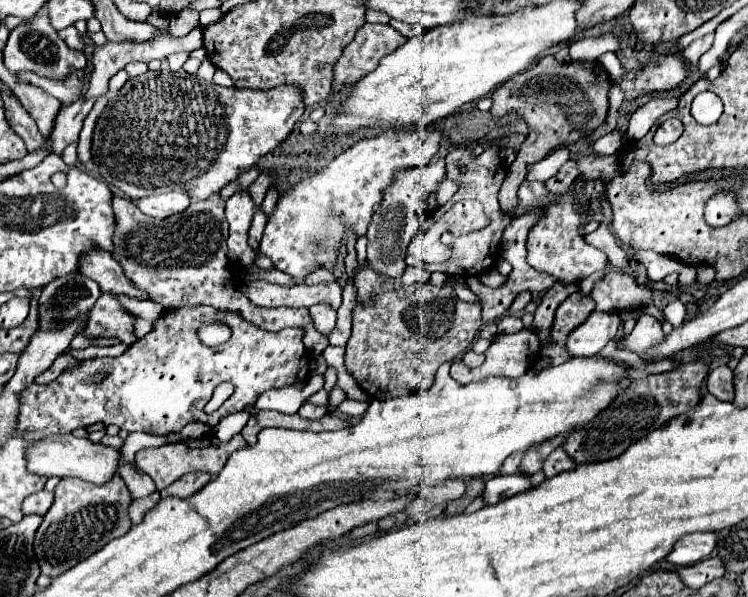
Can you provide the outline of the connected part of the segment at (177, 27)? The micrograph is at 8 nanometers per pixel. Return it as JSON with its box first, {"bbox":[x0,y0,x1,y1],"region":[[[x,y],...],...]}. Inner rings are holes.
{"bbox":[169,9,199,35],"region":[[[185,9],[179,15],[171,17],[169,23],[169,31],[171,35],[187,35],[191,29],[195,29],[199,25],[199,11],[195,9]]]}

